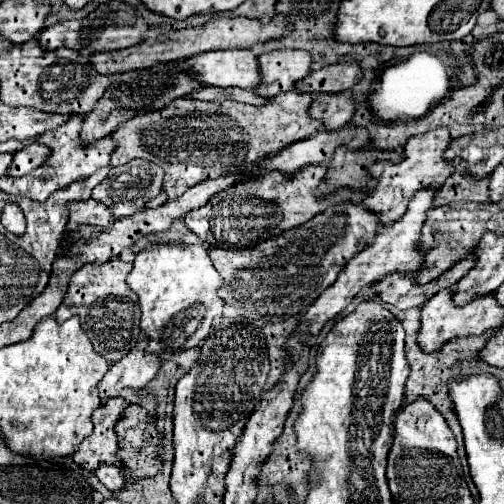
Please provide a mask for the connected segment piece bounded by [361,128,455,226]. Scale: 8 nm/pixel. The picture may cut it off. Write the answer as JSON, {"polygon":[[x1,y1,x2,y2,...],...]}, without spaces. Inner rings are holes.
{"polygon":[[435,128,427,134,409,138,409,142,405,144,401,162,397,162,397,164,393,164,393,162,373,164,373,168,369,168,369,174,373,180,377,180,377,186,373,186,369,190,369,198,365,198,361,202,363,208,377,214,381,226,391,226,393,222,397,222,397,218,401,218,401,214,407,212,407,204,415,196,415,192,425,190,425,188,439,190,443,186,443,182,455,172,455,162,443,160,443,152,447,150,449,142,451,142,449,130]]}

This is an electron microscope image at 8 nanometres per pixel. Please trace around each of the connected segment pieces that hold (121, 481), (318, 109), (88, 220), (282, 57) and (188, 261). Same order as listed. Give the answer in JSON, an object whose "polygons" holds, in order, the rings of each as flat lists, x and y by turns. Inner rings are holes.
{"polygons":[[[101,464,97,470,95,470,95,476,99,478,99,482,109,488,109,490,123,490,125,488,125,478,119,470,119,466,111,466,111,464]],[[319,94,309,106,309,116,323,122,325,130,339,130,355,112,355,104,345,94]],[[92,198,85,202,69,202,67,208,69,208,69,220,65,232,75,232,79,224,93,224,107,230,115,222,115,216,105,208,105,205]],[[273,50,257,58,261,84,253,88,263,98,273,98,279,92,287,92,297,80,311,72,311,58,301,50]],[[157,244,135,256,127,286,139,296,141,330,151,340,147,350,161,360,171,360,177,352,197,348,209,336,213,318,221,312,223,302,217,296,221,276,213,268,207,250,199,244]]]}

